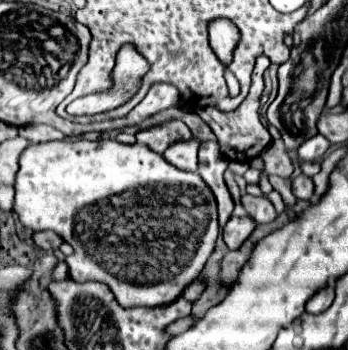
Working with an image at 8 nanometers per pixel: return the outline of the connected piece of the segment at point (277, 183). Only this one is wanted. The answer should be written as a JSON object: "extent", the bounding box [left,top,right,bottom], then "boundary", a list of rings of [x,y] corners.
{"extent":[269,175,296,209],"boundary":[[[271,175],[269,177],[269,181],[274,191],[278,191],[278,193],[282,195],[282,199],[284,199],[286,207],[288,207],[288,209],[290,209],[290,207],[294,207],[296,197],[294,197],[294,193],[292,193],[292,189],[290,189],[290,179],[282,179],[280,176]]]}

